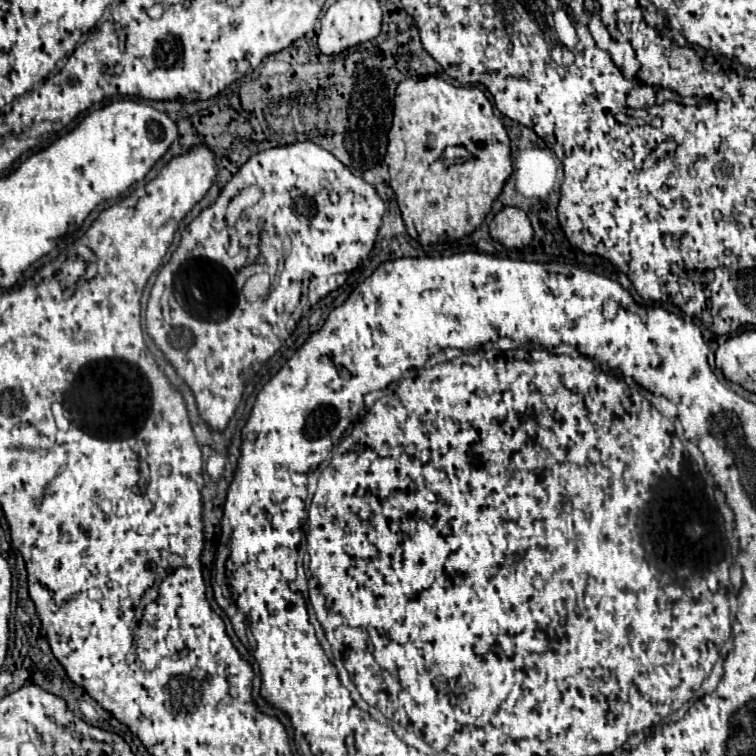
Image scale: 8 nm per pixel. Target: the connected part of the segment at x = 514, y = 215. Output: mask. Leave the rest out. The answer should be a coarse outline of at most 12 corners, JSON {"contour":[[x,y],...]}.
{"contour":[[502,208],[490,236],[508,249],[531,242],[531,223],[520,208]]}

